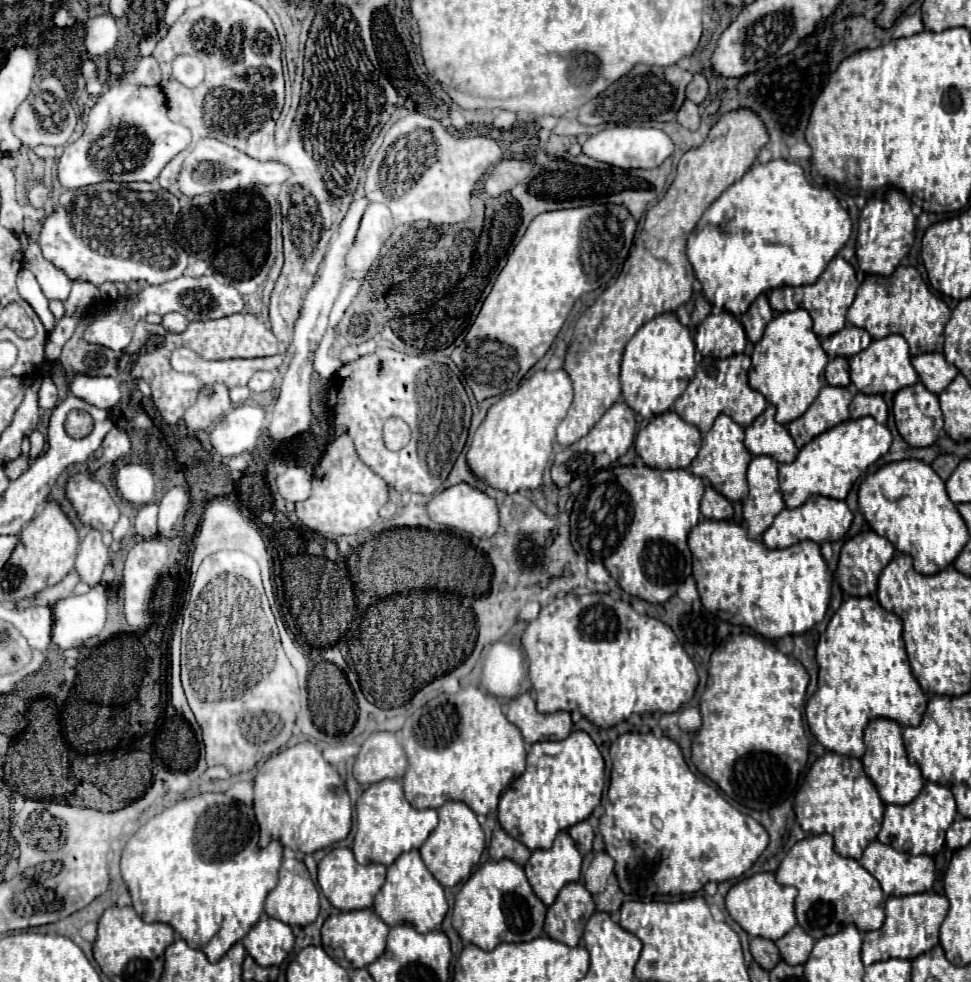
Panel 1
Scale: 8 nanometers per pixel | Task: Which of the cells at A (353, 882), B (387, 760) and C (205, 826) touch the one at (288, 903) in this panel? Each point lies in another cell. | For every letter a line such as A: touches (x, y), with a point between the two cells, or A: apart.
A: touches (317, 887)
B: apart
C: touches (273, 888)

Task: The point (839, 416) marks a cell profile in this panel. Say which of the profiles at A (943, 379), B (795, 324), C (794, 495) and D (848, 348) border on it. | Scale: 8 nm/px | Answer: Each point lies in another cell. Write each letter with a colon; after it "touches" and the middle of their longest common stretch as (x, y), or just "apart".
A: apart
B: touches (808, 407)
C: touches (824, 431)
D: apart

